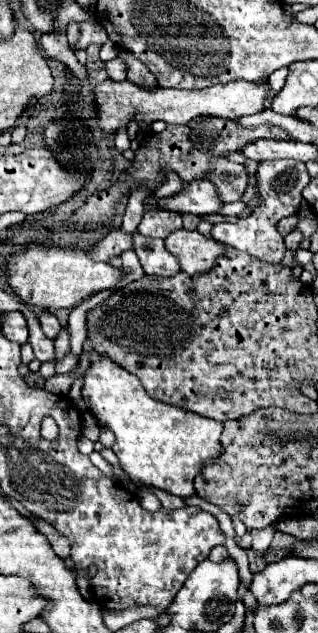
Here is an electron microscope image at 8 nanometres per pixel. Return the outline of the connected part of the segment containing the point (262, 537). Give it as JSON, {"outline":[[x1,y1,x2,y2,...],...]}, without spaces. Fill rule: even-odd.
{"outline":[[271,524,267,528,261,528,261,530,253,530,253,550,263,554,271,544,273,534,275,534,275,524]]}

